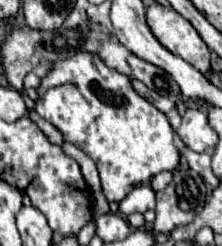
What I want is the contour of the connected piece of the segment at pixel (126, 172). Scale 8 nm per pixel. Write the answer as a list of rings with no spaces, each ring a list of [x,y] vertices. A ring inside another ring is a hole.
[[[79,51],[73,57],[53,63],[41,81],[51,81],[51,87],[35,101],[35,111],[61,131],[63,141],[75,143],[81,151],[87,151],[87,155],[95,159],[95,165],[99,167],[101,189],[109,201],[121,201],[137,185],[149,185],[157,173],[177,169],[179,151],[175,147],[175,131],[169,125],[167,115],[133,89],[129,75],[107,67],[97,55]]]

